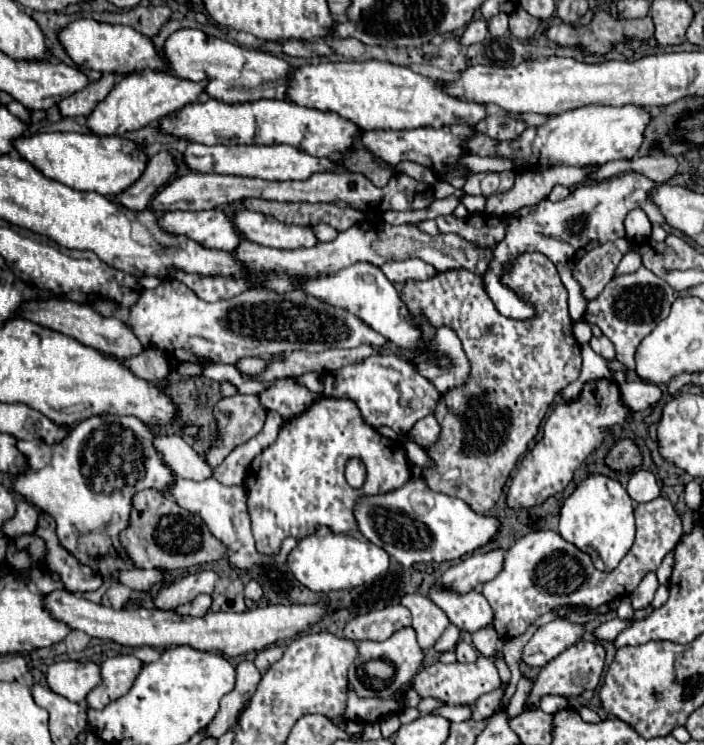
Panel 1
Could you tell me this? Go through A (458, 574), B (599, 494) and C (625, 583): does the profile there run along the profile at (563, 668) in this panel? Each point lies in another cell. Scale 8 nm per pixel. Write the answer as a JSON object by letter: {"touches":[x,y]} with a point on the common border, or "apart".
{"A":"apart","B":"apart","C":"apart"}

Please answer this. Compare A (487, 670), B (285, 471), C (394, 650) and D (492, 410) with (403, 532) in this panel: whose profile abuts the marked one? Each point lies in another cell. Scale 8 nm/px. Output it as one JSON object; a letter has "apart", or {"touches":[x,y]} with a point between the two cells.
{"A":"apart","B":{"touches":[375,494]},"C":"apart","D":{"touches":[452,496]}}

